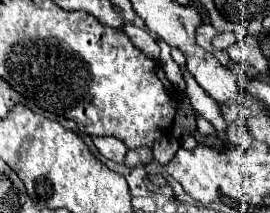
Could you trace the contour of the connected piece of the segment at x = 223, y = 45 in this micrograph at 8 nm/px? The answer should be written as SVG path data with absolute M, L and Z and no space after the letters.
M224 32L213 40L213 46L216 50L226 50L236 40L234 32Z

